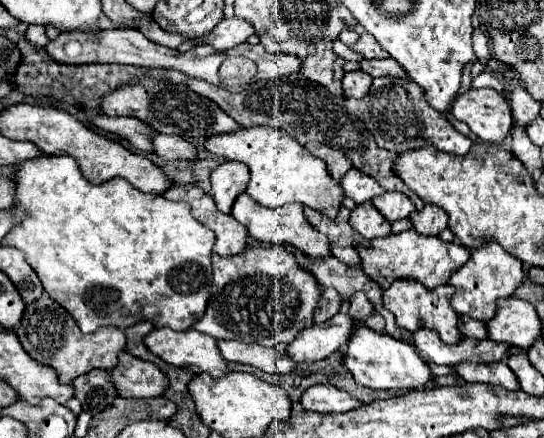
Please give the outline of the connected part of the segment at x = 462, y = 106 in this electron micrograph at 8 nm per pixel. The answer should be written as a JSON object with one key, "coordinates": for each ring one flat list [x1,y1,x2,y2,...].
{"coordinates":[[470,88,468,92,464,92,462,96,458,96,458,100,454,102,452,114,456,120,462,120,468,124,468,128,484,142,502,142,512,128,512,114,510,114,510,106,506,102,506,98,502,94,498,94,494,88]]}

